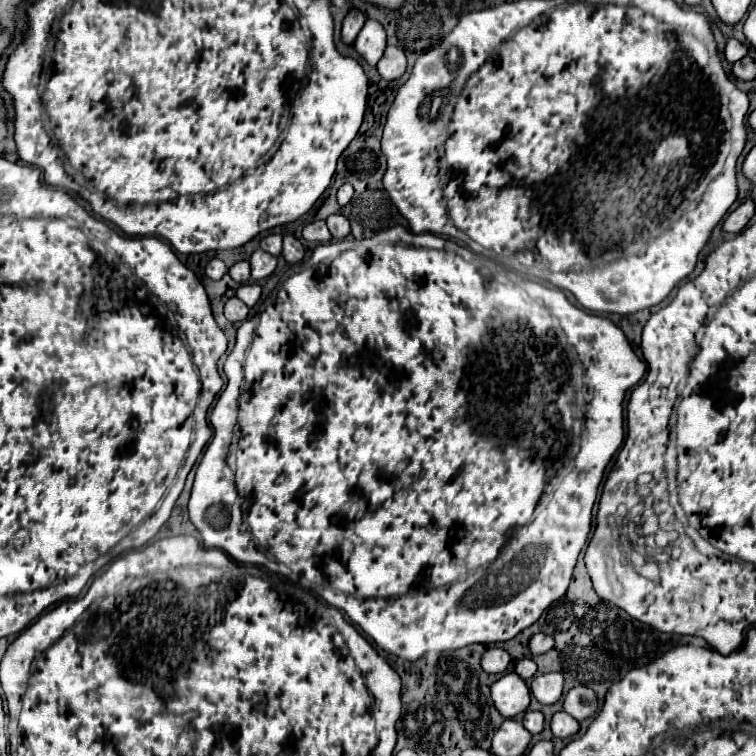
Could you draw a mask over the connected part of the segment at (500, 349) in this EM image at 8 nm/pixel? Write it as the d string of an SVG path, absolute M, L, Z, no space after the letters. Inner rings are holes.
M402 225L381 230L371 238L352 242L342 240L318 246L308 260L318 264L306 264L305 269L282 282L278 286L280 290L260 304L262 310L258 310L238 328L236 346L224 364L228 384L210 414L214 436L196 468L196 480L188 502L190 520L202 534L206 546L222 548L236 562L244 564L264 566L262 560L266 558L274 558L286 564L286 568L290 568L298 580L316 584L310 588L330 606L344 610L346 616L356 626L360 626L384 652L404 660L418 660L426 652L458 650L476 642L492 644L510 640L524 628L532 626L540 614L568 590L578 554L588 540L592 509L598 498L598 486L604 476L604 468L624 442L624 394L636 386L646 372L646 364L634 354L630 342L616 324L612 324L608 318L576 308L568 302L563 290L538 278L540 270L548 270L540 258L534 262L534 266L524 266L516 258L498 256L472 242L466 234L464 236L464 242L461 243L477 254L491 254L494 259L500 258L504 269L494 262L478 264L479 257L454 240L430 233L412 234ZM514 334L516 340L506 342L506 338L514 338ZM474 342L476 346L488 346L488 350L476 350L476 358L472 358L470 344ZM236 422L240 424L242 440L236 452L236 476L232 484L232 472L228 472L226 456ZM576 442L580 442L580 452L574 462L566 462L574 456ZM510 538L512 542L508 542L508 546L500 552L500 548ZM492 560L494 564L490 568L482 568Z

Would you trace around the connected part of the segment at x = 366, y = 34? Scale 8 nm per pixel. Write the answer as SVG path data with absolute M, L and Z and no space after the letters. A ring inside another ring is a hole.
M366 20L364 22L364 28L360 30L360 34L356 36L356 42L354 42L358 54L370 64L370 66L376 66L378 60L382 58L382 52L386 48L386 32L384 28L380 26L380 22L376 20Z

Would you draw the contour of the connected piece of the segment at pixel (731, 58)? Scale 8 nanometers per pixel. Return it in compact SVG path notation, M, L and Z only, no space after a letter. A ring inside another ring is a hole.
M732 38L732 40L728 40L728 42L726 42L724 56L726 56L726 60L728 60L728 62L732 62L732 64L734 64L734 62L738 62L740 58L744 58L744 56L748 54L748 50L750 50L750 48L748 48L746 44L742 44L742 42L738 42L738 40L734 40L734 38Z

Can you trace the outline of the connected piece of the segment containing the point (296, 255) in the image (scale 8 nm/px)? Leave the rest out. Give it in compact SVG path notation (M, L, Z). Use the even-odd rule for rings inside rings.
M284 236L284 250L282 250L282 256L288 264L296 264L304 258L304 246L300 244L300 240L296 240L294 236Z

